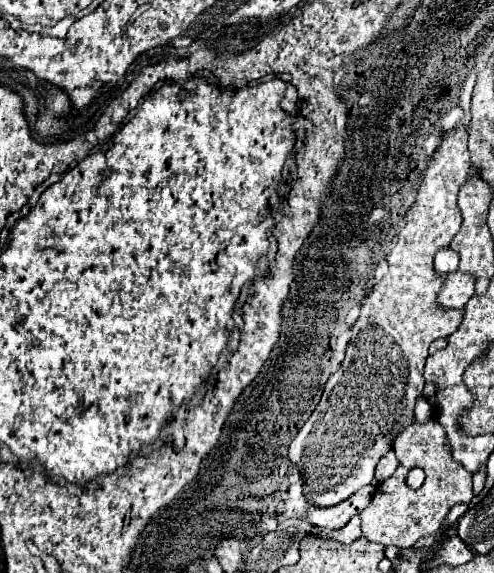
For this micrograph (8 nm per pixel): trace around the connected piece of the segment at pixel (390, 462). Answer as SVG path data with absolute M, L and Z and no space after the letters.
M390 450L380 462L378 462L378 466L376 466L376 472L374 472L374 480L372 480L372 484L376 486L376 484L380 484L382 480L386 480L388 476L392 476L394 474L394 470L396 470L396 466L398 466L398 460L396 460L396 456L394 456L394 452Z

